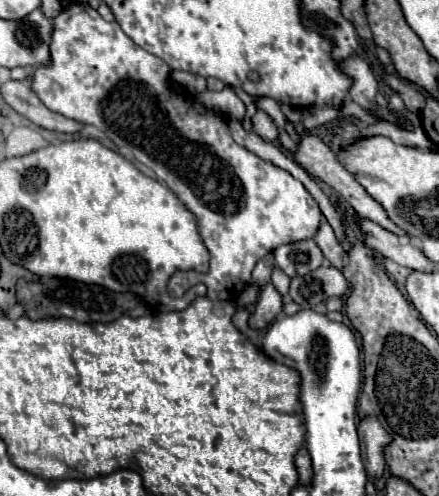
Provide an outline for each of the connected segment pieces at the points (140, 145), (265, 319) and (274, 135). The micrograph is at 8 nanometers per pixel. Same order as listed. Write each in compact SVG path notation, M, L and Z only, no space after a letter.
M69 3L53 19L51 63L33 73L33 91L55 113L93 125L105 131L117 145L131 149L133 157L155 171L167 187L195 215L199 235L211 253L211 269L203 275L209 299L235 301L251 281L251 271L259 259L285 243L313 239L323 221L323 213L311 193L291 173L259 159L255 153L237 145L227 129L223 115L199 115L193 109L193 97L185 91L167 87L169 65L135 45L121 27L107 23L87 3Z
M271 283L265 285L253 307L253 313L249 317L249 327L267 329L269 323L281 313L281 301L283 301L283 297L277 293L277 289Z
M257 111L251 119L251 125L253 125L253 133L257 133L263 141L275 143L275 139L279 139L279 129L275 127L275 121L265 111Z

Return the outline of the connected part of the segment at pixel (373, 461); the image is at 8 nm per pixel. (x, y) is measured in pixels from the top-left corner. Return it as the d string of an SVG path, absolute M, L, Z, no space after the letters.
M365 415L359 421L359 439L361 439L361 457L365 463L365 469L373 477L381 477L385 469L385 459L383 459L383 449L387 443L391 443L391 435L383 431L379 419L375 415Z

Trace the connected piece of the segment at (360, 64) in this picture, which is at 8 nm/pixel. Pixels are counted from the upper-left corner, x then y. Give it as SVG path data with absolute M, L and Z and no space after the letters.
M351 57L351 59L341 61L339 69L343 71L343 75L347 75L353 81L351 91L349 91L351 99L369 111L377 111L375 95L379 91L379 85L369 65L361 57Z

